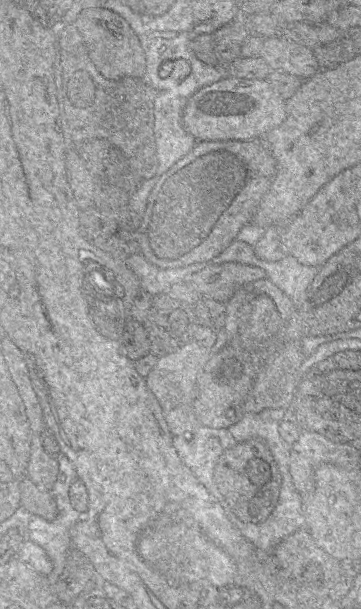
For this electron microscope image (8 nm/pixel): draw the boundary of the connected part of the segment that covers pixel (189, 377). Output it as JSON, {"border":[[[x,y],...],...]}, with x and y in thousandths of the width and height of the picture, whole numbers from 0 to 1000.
{"border":[[[532,558],[496,575],[438,588],[429,601],[402,621],[410,639],[446,667],[454,688],[476,714],[526,711],[557,698],[537,678],[535,658],[543,650],[546,617],[584,583],[579,573]]]}

